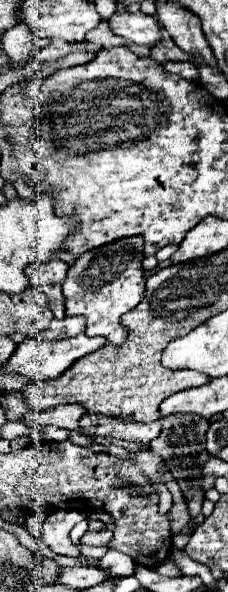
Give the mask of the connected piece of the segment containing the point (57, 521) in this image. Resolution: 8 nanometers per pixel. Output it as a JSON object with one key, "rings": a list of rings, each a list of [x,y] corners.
{"rings":[[[57,510],[57,512],[49,514],[49,518],[45,520],[45,524],[43,524],[43,538],[45,538],[47,546],[55,554],[81,558],[79,548],[69,538],[69,532],[79,522],[79,518],[87,518],[87,512],[77,512],[77,510],[59,512]]]}

